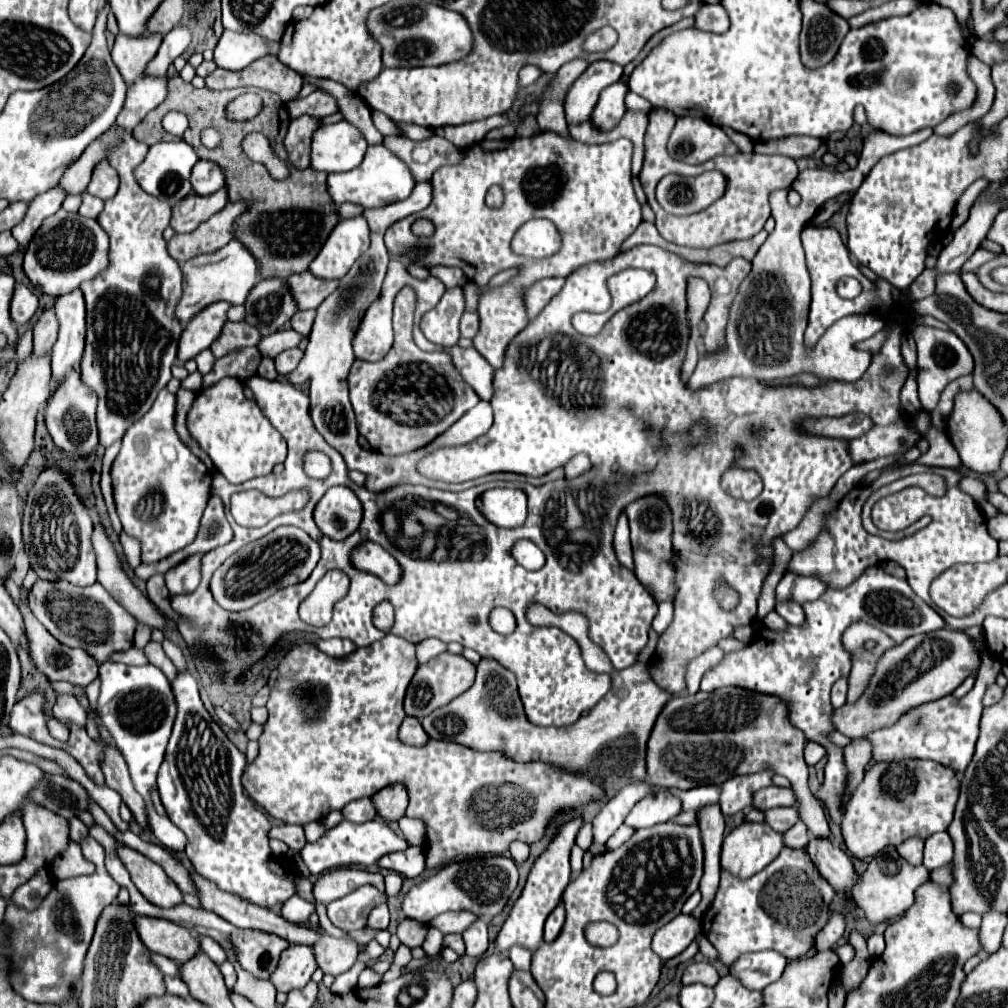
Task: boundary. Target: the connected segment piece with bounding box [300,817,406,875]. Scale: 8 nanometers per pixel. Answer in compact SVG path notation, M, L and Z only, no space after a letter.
M376 817L376 819L360 823L360 825L352 825L350 821L340 821L334 829L328 829L316 843L306 843L304 849L300 851L300 855L312 875L322 875L324 871L348 867L354 863L374 865L380 857L394 853L394 851L404 851L404 849L406 849L406 841L402 837L398 837L388 827L388 823L380 821L380 817Z

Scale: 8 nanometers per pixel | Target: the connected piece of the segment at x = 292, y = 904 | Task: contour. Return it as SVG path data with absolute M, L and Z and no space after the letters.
M292 895L282 903L282 917L290 923L308 923L310 913L314 913L314 905L298 895Z

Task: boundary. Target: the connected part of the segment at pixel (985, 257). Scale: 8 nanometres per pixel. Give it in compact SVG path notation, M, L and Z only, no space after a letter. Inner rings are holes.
M976 249L976 253L962 265L962 269L960 271L976 271L982 263L986 263L986 261L990 261L990 259L994 259L994 257L998 257L996 253L992 253L992 251L988 251L988 249Z

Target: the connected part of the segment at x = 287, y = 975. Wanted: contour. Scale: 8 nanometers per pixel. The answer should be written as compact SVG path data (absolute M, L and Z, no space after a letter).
M292 943L280 955L278 967L270 975L270 983L276 987L276 991L288 993L292 989L304 987L316 969L318 969L318 965L316 965L316 957L312 953L312 947Z

